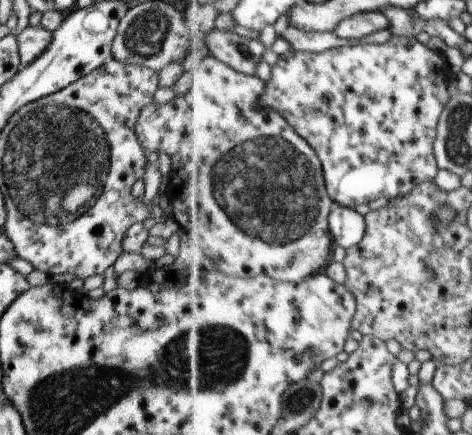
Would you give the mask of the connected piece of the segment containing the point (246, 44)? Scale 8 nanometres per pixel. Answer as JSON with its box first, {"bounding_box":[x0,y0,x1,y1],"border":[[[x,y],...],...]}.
{"bounding_box":[205,28,267,75],"border":[[[214,28],[206,36],[205,53],[218,57],[238,72],[255,75],[260,62],[265,60],[267,46],[256,38],[240,36],[238,32]]]}

